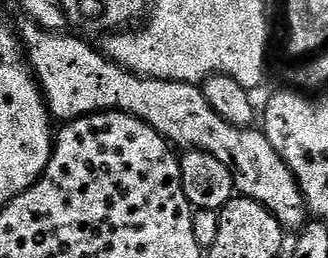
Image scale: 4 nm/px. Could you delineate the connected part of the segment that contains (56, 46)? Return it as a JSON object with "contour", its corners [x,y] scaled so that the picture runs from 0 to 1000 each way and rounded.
{"contour":[[[85,81],[76,85],[73,109],[58,109],[55,132],[67,155],[67,178],[79,202],[79,225],[88,260],[98,267],[98,287],[110,295],[110,314],[122,329],[125,353],[134,360],[134,395],[146,407],[146,426],[171,469],[216,469],[226,461],[244,461],[253,446],[284,446],[302,430],[378,430],[390,446],[405,446],[430,461],[436,477],[454,477],[466,500],[473,500],[488,523],[497,523],[512,543],[515,558],[534,562],[549,578],[607,578],[628,585],[634,597],[665,609],[665,624],[677,624],[677,640],[689,640],[689,655],[701,655],[707,674],[707,698],[720,721],[723,744],[747,771],[771,771],[796,787],[811,814],[854,864],[857,880],[869,888],[912,888],[927,876],[933,860],[933,806],[927,798],[927,752],[915,740],[915,721],[902,709],[896,671],[872,640],[872,624],[860,624],[860,609],[848,609],[848,593],[835,578],[835,562],[823,562],[823,547],[805,523],[802,504],[759,500],[753,492],[716,492],[701,484],[689,469],[677,469],[677,453],[665,453],[665,438],[652,438],[652,422],[640,422],[640,407],[628,391],[619,349],[607,333],[582,322],[534,322],[530,314],[494,314],[491,306],[445,306],[421,291],[402,287],[399,275],[381,267],[381,260],[360,256],[357,244],[345,244],[326,213],[308,205],[302,194],[280,198],[280,182],[253,147],[235,143],[229,132],[207,136],[210,128],[174,128],[165,120],[134,120],[113,97],[113,89]]]}

